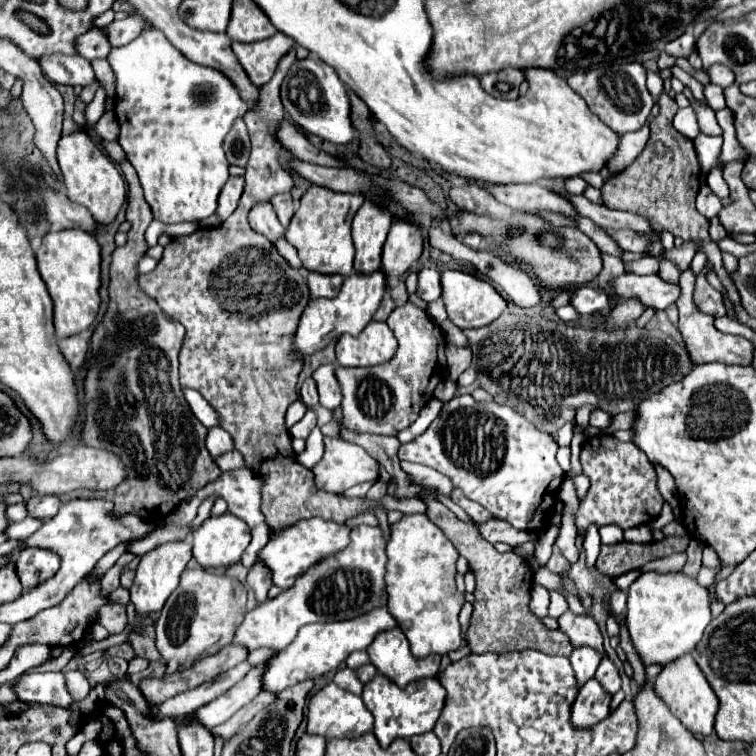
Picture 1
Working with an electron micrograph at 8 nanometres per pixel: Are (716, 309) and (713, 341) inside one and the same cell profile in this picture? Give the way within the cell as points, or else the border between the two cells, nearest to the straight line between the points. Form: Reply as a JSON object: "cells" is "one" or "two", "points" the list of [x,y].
{"cells":"two","points":[[696,277],[694,303],[699,307],[699,310],[702,310],[707,314],[711,314],[711,316],[714,316],[714,318]]}

